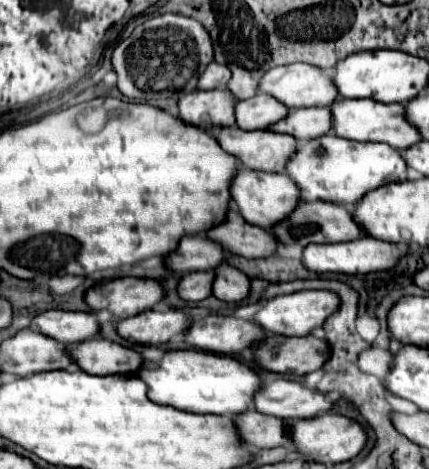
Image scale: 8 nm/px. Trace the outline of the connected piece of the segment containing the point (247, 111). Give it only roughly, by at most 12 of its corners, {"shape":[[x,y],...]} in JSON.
{"shape":[[273,97],[235,103],[235,125],[265,129],[289,109]]}

